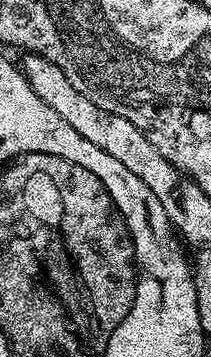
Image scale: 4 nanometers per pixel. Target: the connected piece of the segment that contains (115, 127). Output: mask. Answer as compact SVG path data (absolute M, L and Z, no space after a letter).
M31 53L25 54L22 59L22 70L30 89L34 89L34 93L38 93L38 97L42 97L42 101L46 101L46 105L50 105L50 109L54 109L54 113L58 113L58 117L62 117L62 121L66 121L66 125L70 125L70 129L74 129L80 136L86 137L86 141L98 145L98 149L108 153L110 159L122 161L122 165L126 165L126 169L130 169L130 173L137 175L146 185L146 189L150 189L150 193L154 193L154 197L158 197L158 201L164 206L164 209L172 207L166 199L168 197L166 191L170 191L174 187L174 173L182 172L170 161L166 161L166 157L162 157L162 153L158 153L158 149L154 149L154 145L150 145L150 141L146 141L146 137L142 133L142 129L138 129L138 125L126 121L126 117L118 117L106 109L102 109L102 105L94 105L94 101L90 101L90 97L82 97L82 93L78 93L78 89L74 89L74 85L70 85L70 77L66 77L66 73L62 73L62 69L58 69L58 65L54 65L54 61L46 61L46 57Z

